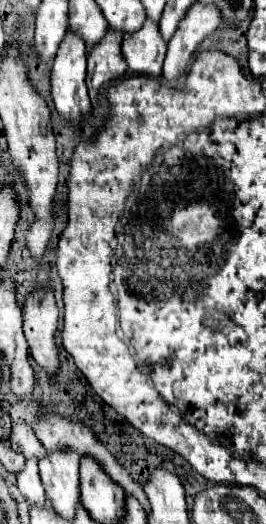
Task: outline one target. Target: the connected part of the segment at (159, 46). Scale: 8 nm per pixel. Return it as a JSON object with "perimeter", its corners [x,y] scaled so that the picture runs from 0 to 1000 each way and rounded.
{"perimeter":[[[549,38],[541,53],[526,53],[511,69],[481,69],[481,76],[459,80],[459,99],[496,137],[564,141],[564,145],[609,141],[624,84],[617,73],[602,69],[594,46]]]}

